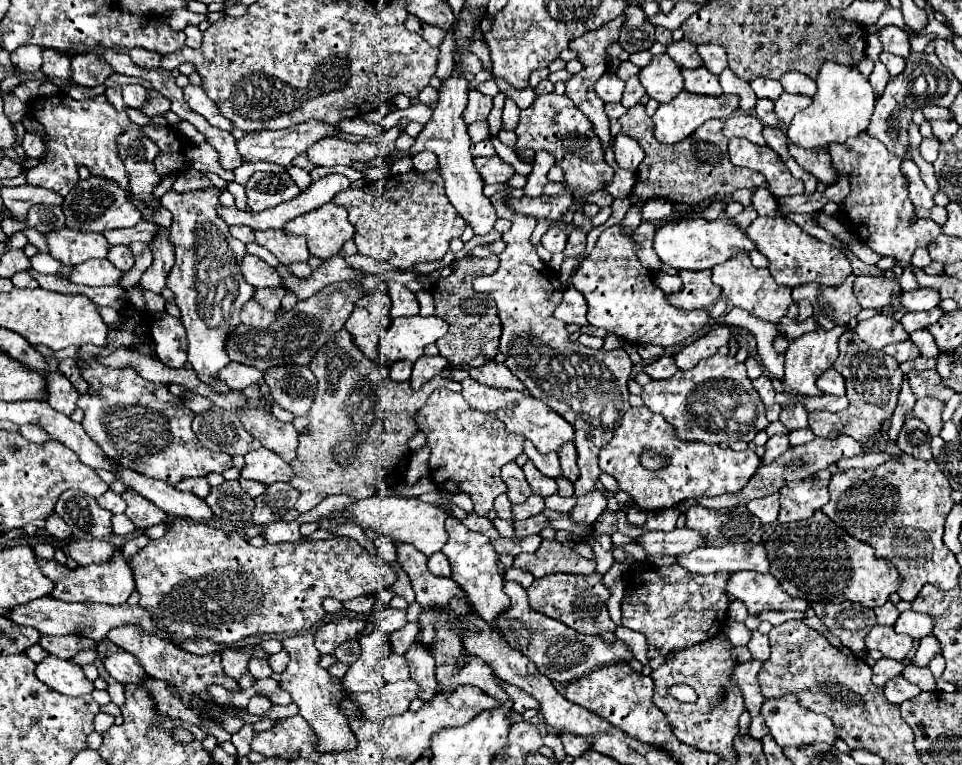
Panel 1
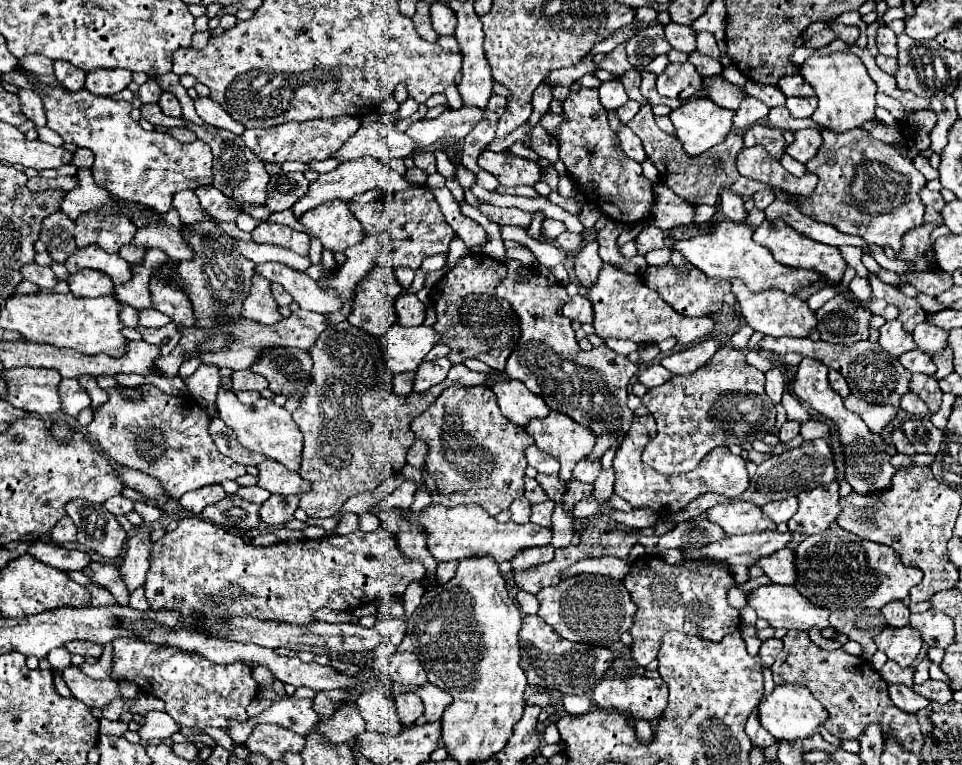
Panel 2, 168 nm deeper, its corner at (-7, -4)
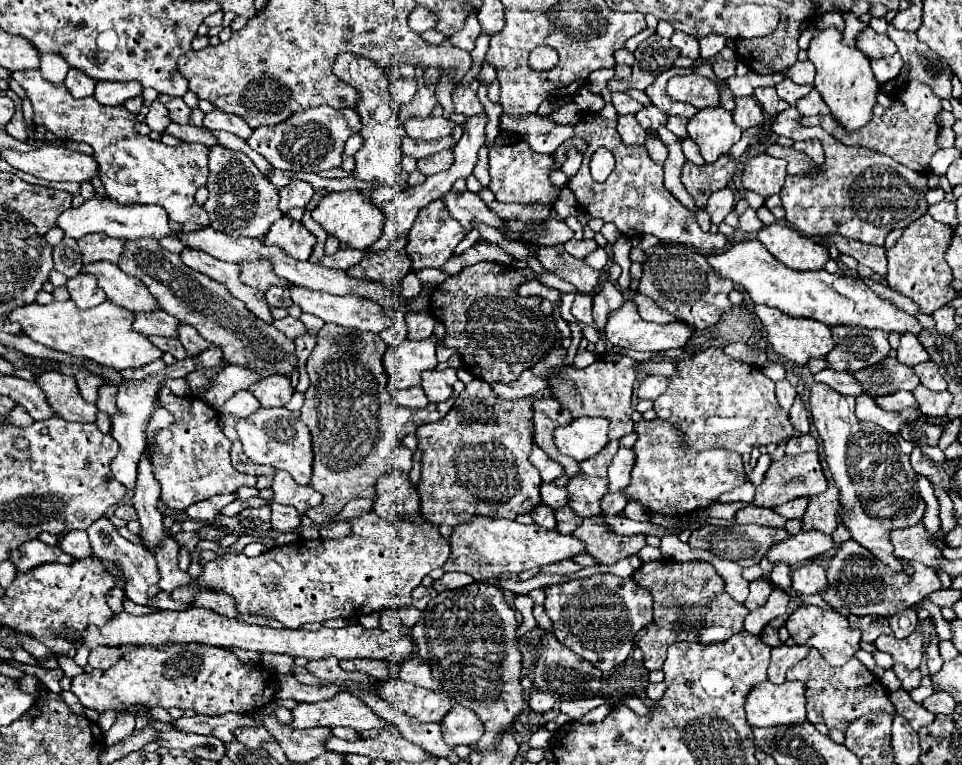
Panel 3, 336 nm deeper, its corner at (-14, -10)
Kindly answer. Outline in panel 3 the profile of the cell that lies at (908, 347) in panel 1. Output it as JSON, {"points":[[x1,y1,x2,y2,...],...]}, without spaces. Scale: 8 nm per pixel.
{"points":[[932,360,914,366,914,370,916,370,916,376,920,378,920,382,926,388,930,388,930,390,946,390,946,380,940,376,938,366]]}

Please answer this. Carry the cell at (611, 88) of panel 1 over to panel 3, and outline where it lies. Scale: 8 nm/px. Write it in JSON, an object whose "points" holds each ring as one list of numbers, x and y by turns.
{"points":[[614,92,612,102,614,102,614,108,618,110,618,114,636,114,638,110,644,108,640,102,636,102,634,98,630,98,624,92]]}

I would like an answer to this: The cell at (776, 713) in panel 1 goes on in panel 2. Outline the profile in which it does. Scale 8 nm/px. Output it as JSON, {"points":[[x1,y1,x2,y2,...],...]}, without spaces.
{"points":[[797,684,775,686,775,690,767,698,761,698,759,702,759,718,763,722,763,728,771,732,771,736,777,740,791,742,797,738,809,738,813,734,819,734,819,726,823,726,829,720,827,716,829,714,819,704,819,700,813,698,813,694,805,686]]}

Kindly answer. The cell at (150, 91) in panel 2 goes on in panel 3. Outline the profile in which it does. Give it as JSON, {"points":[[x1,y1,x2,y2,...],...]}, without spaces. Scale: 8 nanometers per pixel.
{"points":[[154,100,154,102,150,104,150,112,146,114,146,124,150,126,150,130,162,134,162,132,168,128,170,122,172,122,172,120,170,120,170,116,168,116,166,106,160,104,158,100]]}

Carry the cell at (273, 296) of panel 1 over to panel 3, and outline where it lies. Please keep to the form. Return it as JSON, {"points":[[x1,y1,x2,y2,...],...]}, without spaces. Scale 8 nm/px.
{"points":[[272,286,264,292,264,296,270,308,288,308,292,304,288,286]]}

